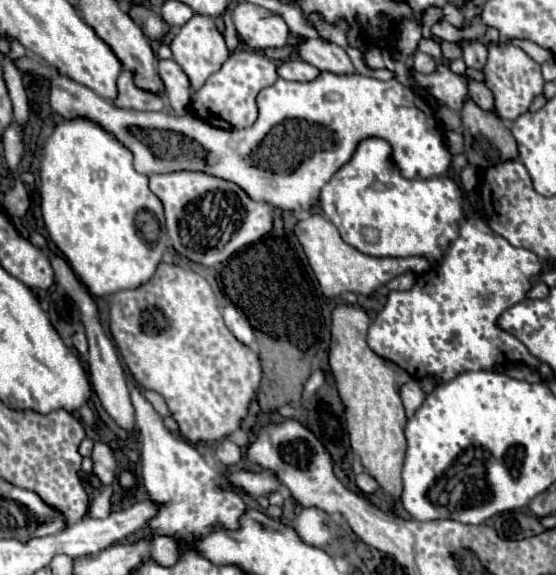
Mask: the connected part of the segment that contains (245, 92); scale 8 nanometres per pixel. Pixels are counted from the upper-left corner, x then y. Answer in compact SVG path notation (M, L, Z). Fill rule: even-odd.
M236 50L228 56L224 66L208 78L208 82L192 94L192 114L212 126L226 128L226 130L242 130L254 124L258 116L256 108L256 94L272 86L276 82L276 64L266 58L262 52L248 52L248 50Z

